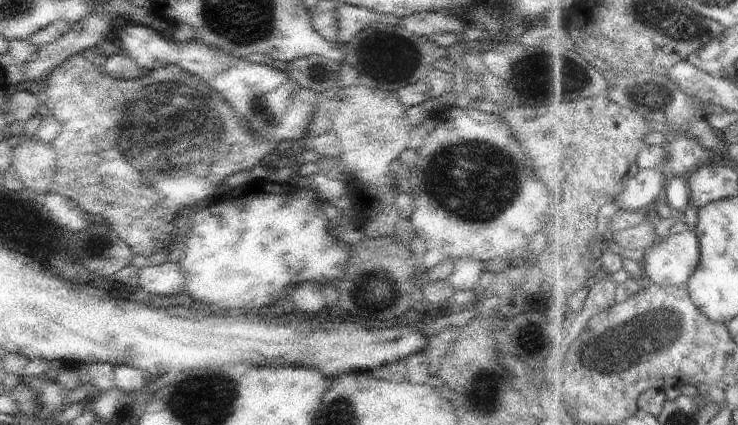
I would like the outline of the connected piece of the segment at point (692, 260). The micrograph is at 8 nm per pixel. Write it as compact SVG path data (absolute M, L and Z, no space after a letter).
M697 231L676 233L644 254L644 272L649 282L687 285L702 262L702 241Z

